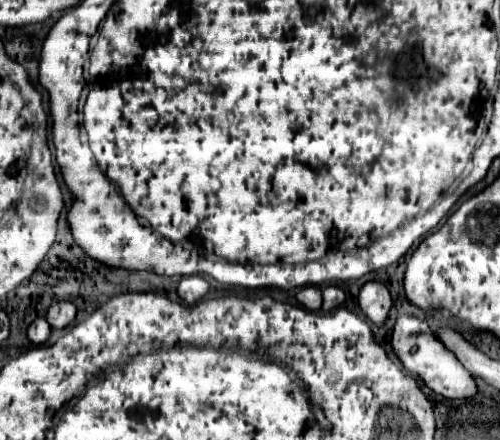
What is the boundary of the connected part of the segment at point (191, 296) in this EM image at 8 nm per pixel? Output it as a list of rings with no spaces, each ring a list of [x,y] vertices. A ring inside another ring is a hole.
[[[183,277],[177,287],[177,295],[183,303],[195,303],[207,293],[207,289],[209,283],[203,277]]]

